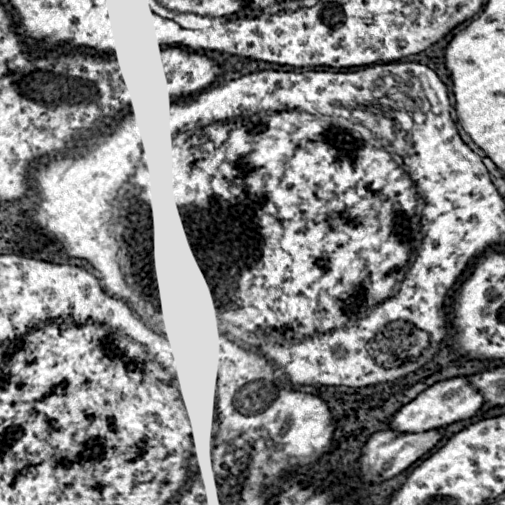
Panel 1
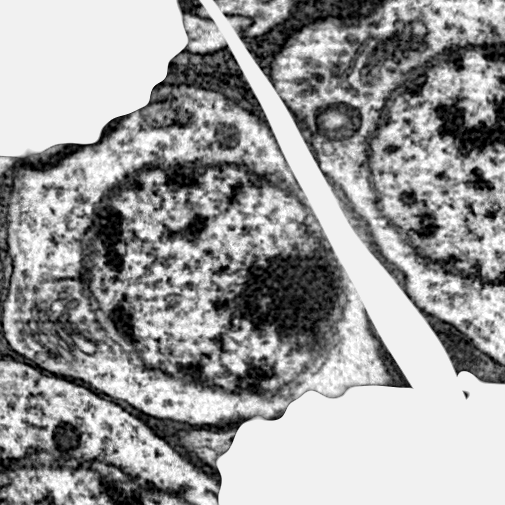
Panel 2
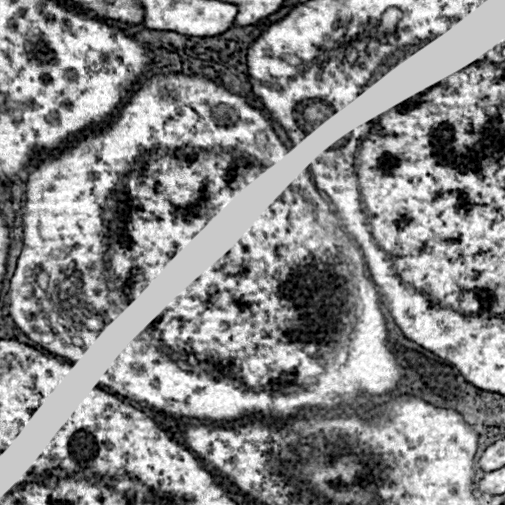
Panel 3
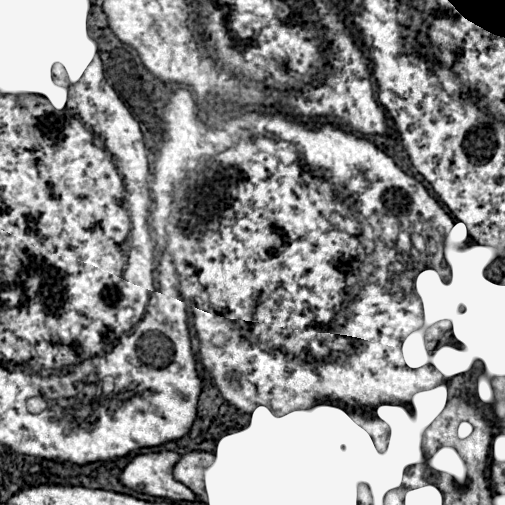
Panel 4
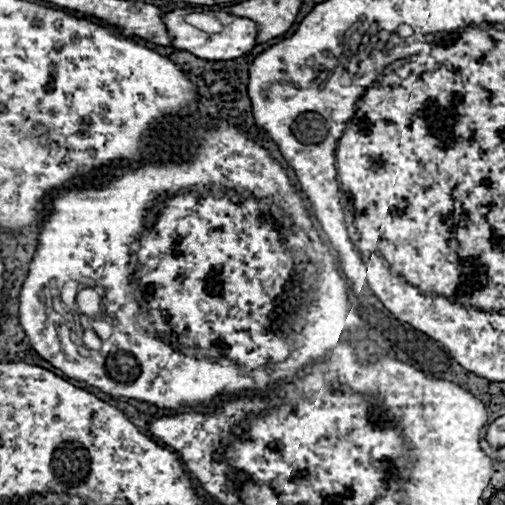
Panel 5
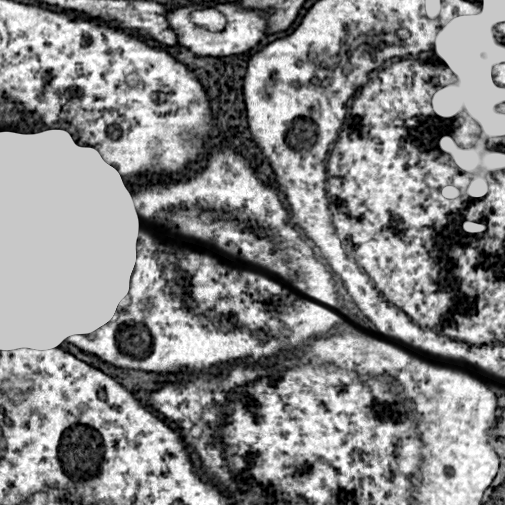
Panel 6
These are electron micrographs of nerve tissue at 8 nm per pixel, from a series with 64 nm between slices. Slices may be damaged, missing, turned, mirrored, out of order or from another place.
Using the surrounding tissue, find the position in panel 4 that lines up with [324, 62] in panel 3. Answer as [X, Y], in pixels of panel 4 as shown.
[121, 390]

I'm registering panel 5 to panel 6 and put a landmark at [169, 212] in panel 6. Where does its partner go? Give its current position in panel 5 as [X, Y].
[177, 201]

